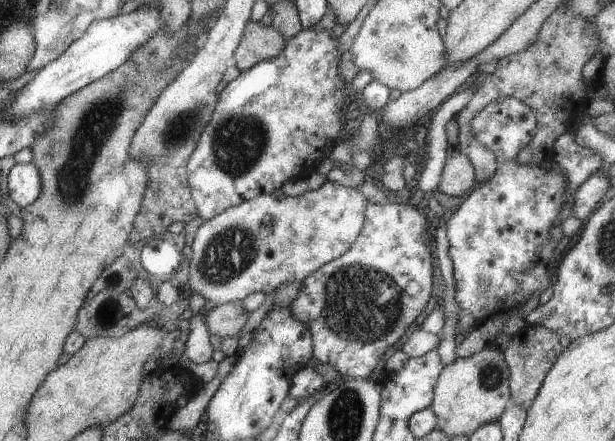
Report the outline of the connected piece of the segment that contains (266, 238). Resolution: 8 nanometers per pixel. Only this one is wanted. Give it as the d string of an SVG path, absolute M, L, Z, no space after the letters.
M326 179L321 188L307 191L298 197L276 198L273 195L260 195L235 207L228 207L220 214L205 220L195 233L191 246L192 258L189 259L191 294L196 292L204 296L206 301L223 305L242 301L253 292L271 293L286 282L302 282L323 264L350 250L364 226L367 203L360 189L344 187Z

